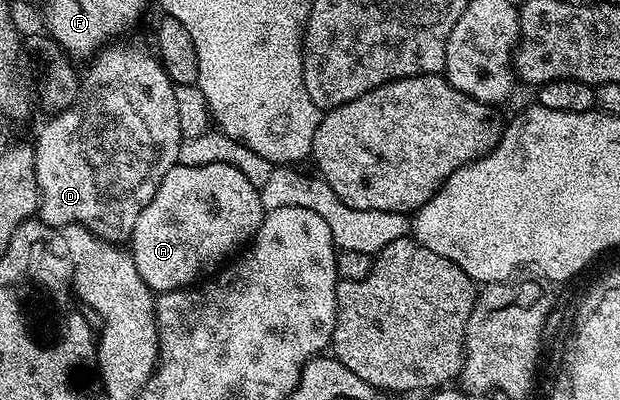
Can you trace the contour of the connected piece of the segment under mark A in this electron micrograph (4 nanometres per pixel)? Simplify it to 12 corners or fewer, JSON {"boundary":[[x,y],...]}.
{"boundary":[[176,163],[133,223],[156,295],[246,246],[259,190],[225,163]]}

